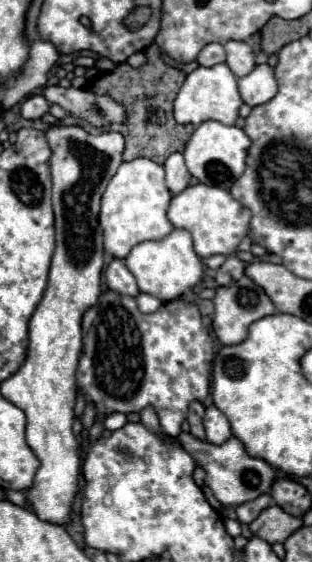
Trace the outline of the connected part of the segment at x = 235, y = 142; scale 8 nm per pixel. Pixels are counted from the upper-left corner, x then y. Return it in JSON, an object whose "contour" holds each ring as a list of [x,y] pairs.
{"contour":[[[215,120],[203,122],[199,128],[195,128],[195,132],[191,134],[191,138],[189,138],[189,142],[187,142],[185,150],[183,150],[187,170],[201,184],[219,186],[219,188],[229,190],[233,186],[233,182],[245,170],[245,158],[247,158],[249,144],[251,142],[249,142],[247,134],[237,126],[225,126],[225,124],[215,122]]]}

